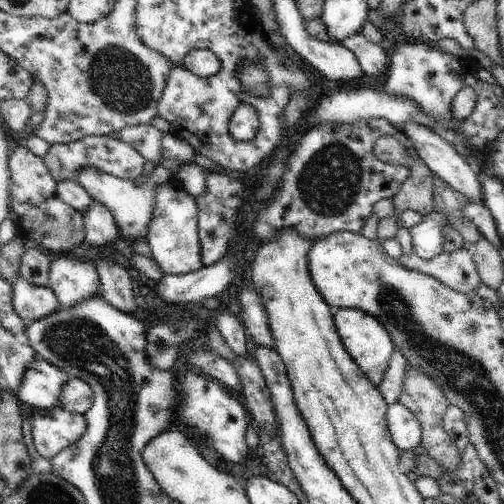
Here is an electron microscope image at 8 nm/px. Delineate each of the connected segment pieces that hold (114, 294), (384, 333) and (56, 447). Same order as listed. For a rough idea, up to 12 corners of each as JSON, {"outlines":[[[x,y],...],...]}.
{"outlines":[[[105,257],[97,271],[103,299],[124,314],[138,310],[130,275]],[[360,309],[333,319],[346,352],[378,386],[395,349]],[[61,406],[31,418],[38,454],[51,461],[82,438],[85,415]]]}

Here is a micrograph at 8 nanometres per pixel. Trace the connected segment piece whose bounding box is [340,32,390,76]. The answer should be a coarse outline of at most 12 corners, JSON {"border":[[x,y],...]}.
{"border":[[362,33],[340,43],[368,76],[387,74],[389,54]]}

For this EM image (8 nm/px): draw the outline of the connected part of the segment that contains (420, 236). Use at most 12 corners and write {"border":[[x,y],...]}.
{"border":[[432,211],[409,229],[413,252],[424,260],[443,252],[443,228]]}

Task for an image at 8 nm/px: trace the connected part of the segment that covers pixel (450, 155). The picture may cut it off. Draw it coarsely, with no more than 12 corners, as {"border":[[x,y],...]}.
{"border":[[403,122],[409,144],[434,175],[483,202],[467,160],[432,127]]}

